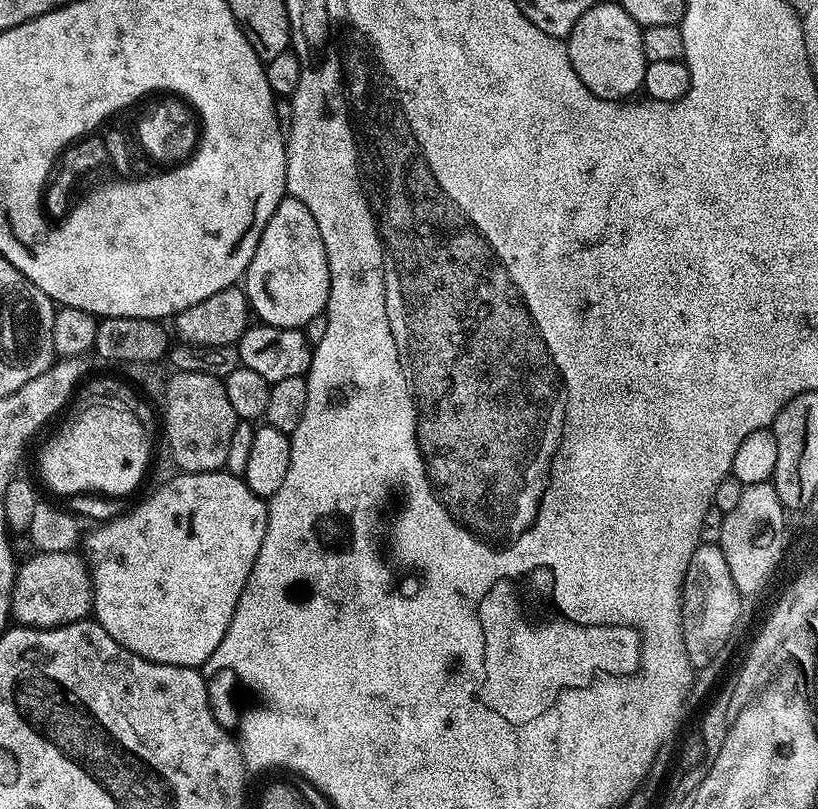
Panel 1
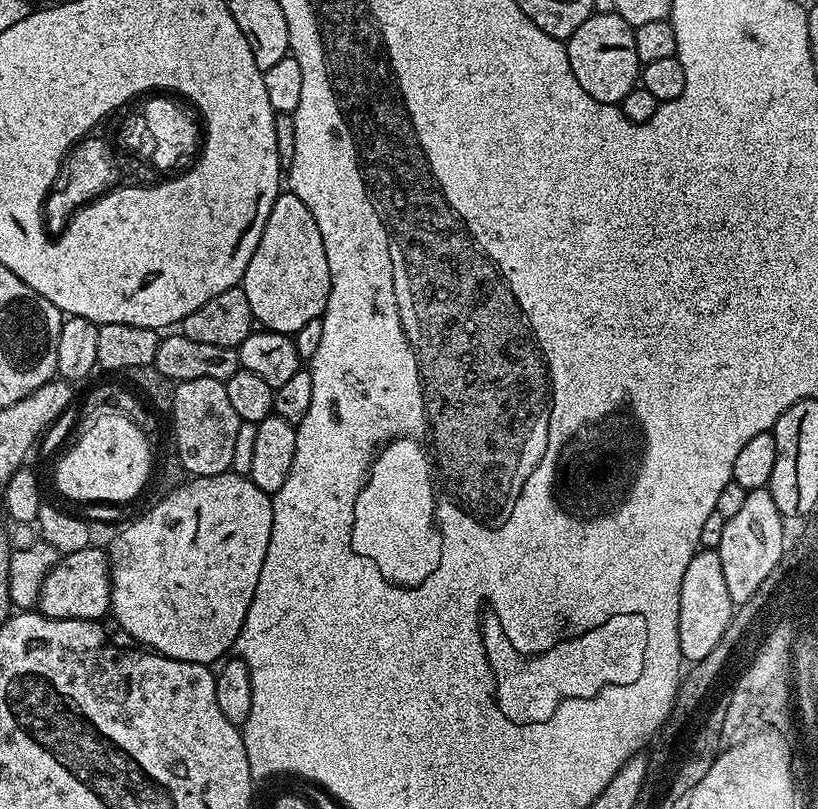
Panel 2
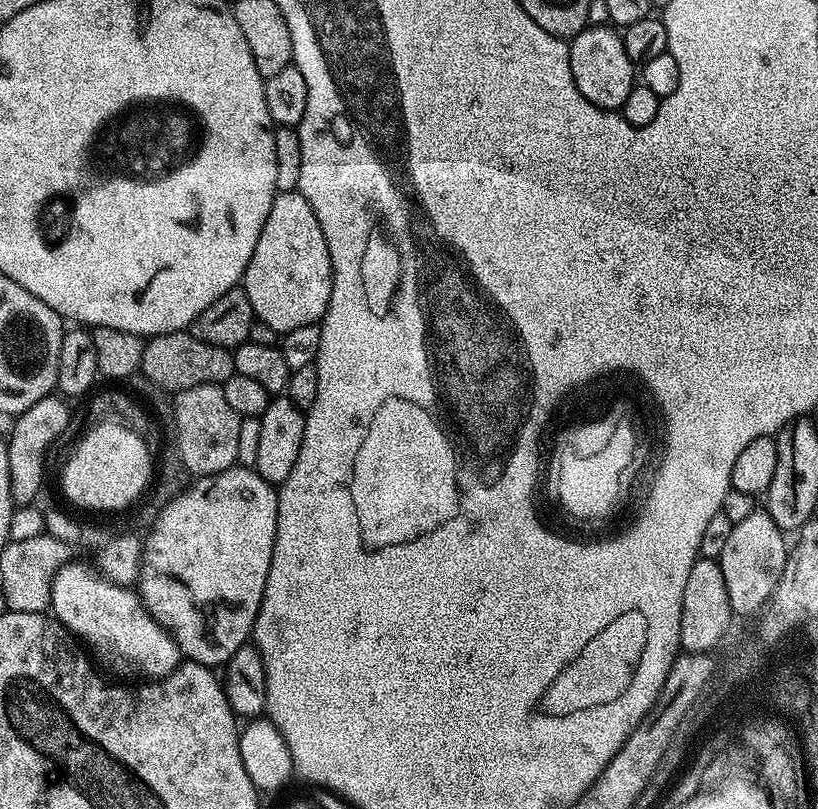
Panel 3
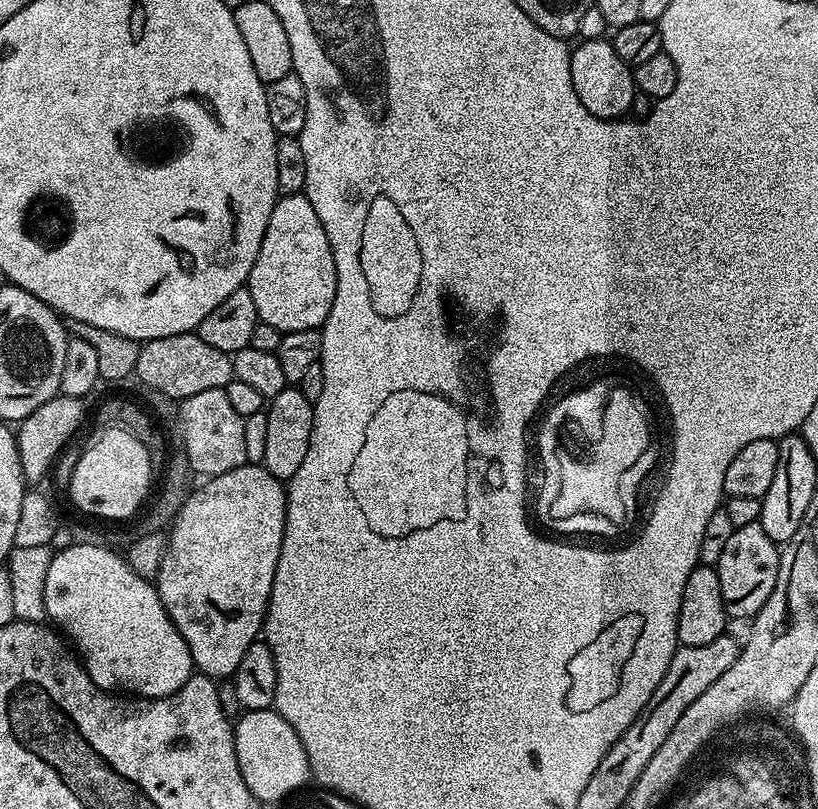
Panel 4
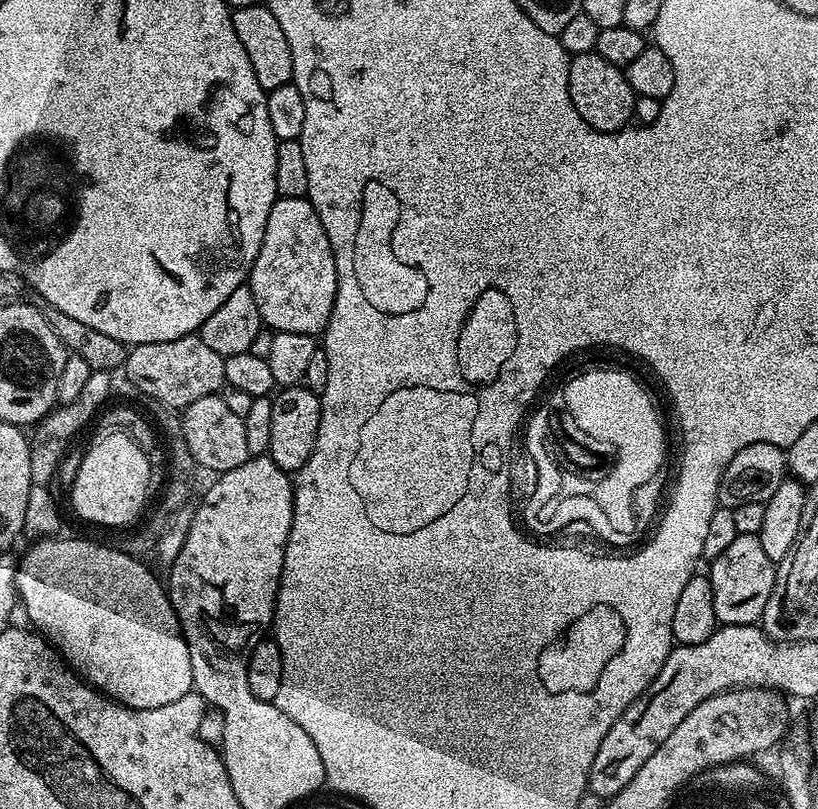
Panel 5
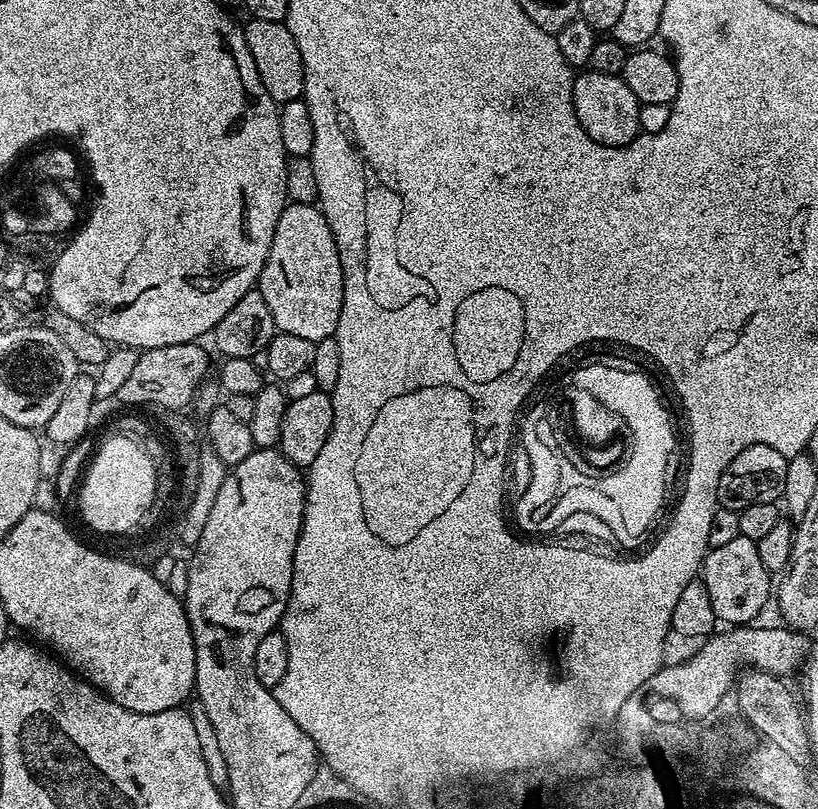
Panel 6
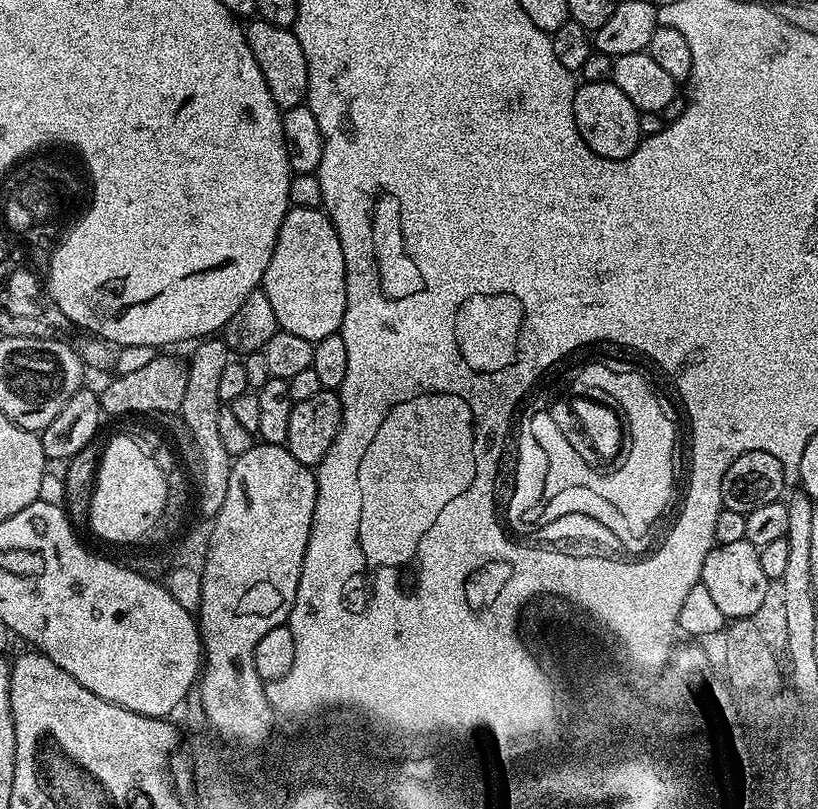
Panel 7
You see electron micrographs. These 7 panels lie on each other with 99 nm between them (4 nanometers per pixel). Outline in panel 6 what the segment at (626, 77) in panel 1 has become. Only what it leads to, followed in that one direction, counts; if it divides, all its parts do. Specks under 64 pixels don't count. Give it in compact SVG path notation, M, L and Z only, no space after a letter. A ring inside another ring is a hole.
M581 71L572 82L572 101L582 130L586 130L586 134L590 134L590 138L602 146L622 148L625 144L631 144L635 136L641 135L642 106L634 94L630 94L630 86L626 86L623 75Z

